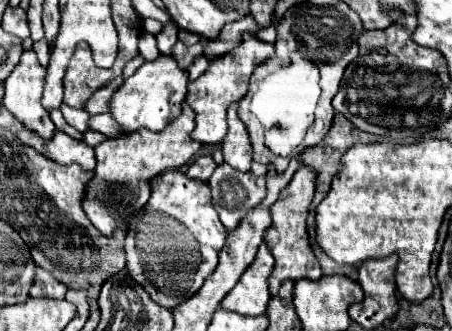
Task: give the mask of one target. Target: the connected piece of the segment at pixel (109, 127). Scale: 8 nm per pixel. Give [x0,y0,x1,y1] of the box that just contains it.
[87,114,119,138]

